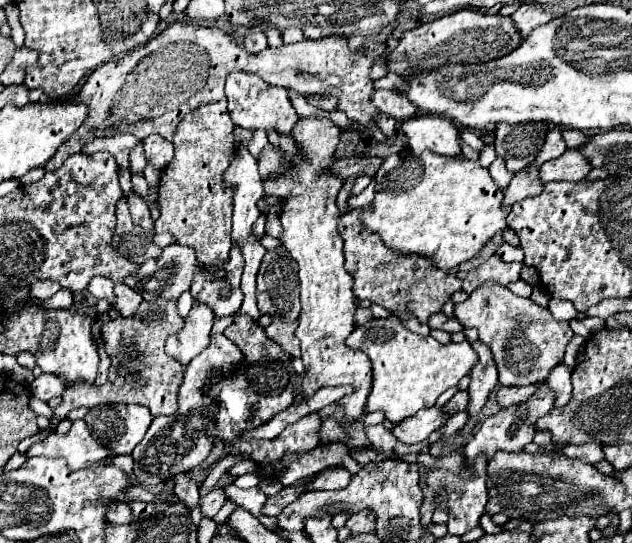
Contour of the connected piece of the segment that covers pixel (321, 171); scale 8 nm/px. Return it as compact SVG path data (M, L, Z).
M303 119L299 121L293 131L289 133L295 143L303 149L305 159L293 159L287 157L295 167L297 173L291 177L281 177L281 179L267 179L265 181L265 193L267 195L275 195L283 199L283 211L281 211L281 225L283 225L283 233L279 237L279 241L283 243L283 247L291 253L291 257L297 261L299 265L299 281L301 281L301 317L299 317L299 327L297 327L297 339L301 341L301 359L305 363L305 373L301 375L301 387L297 389L297 399L309 399L309 395L313 395L317 389L321 387L339 387L339 385L351 385L355 387L353 395L347 395L345 399L339 399L339 407L345 413L345 421L347 423L355 423L361 419L363 411L365 411L365 401L372 387L372 365L367 359L367 355L363 355L361 351L349 349L345 345L345 339L351 335L355 329L355 319L353 319L353 311L355 311L355 295L351 291L353 287L353 277L345 271L343 267L343 239L337 231L337 223L339 223L339 207L335 205L337 201L337 193L343 185L343 179L333 177L333 175L325 175L325 169L333 163L331 155L335 153L335 147L339 143L339 127L335 123L331 123L329 119Z

